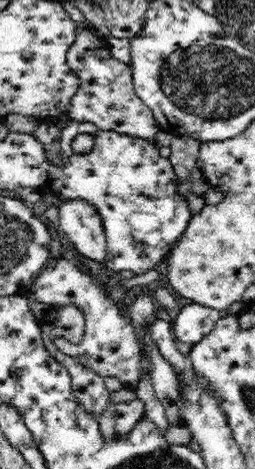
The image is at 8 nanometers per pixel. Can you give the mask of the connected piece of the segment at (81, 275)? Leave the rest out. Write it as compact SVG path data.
M56 254L46 268L30 286L27 298L34 298L52 306L71 303L82 311L85 319L85 334L80 345L72 344L64 338L56 338L56 348L66 356L79 360L83 366L96 371L104 379L118 378L126 388L136 390L142 373L150 373L150 358L142 357L135 329L128 318L122 316L121 310L108 299L105 286L98 283L90 272L80 269L70 259L58 257Z

